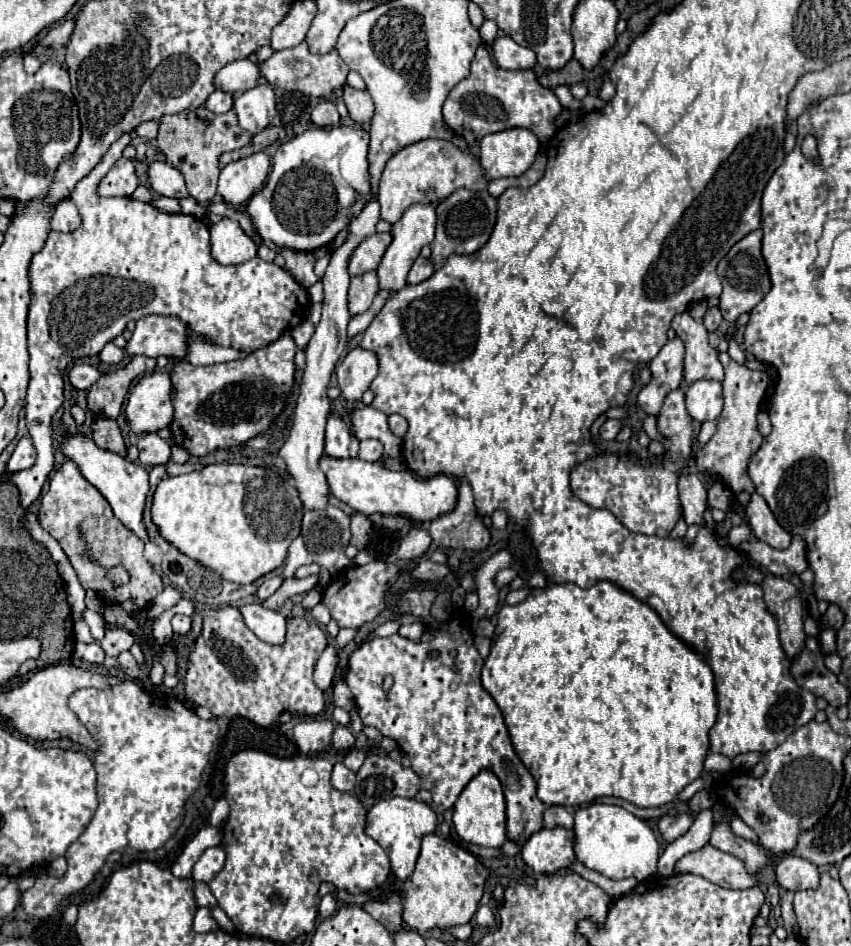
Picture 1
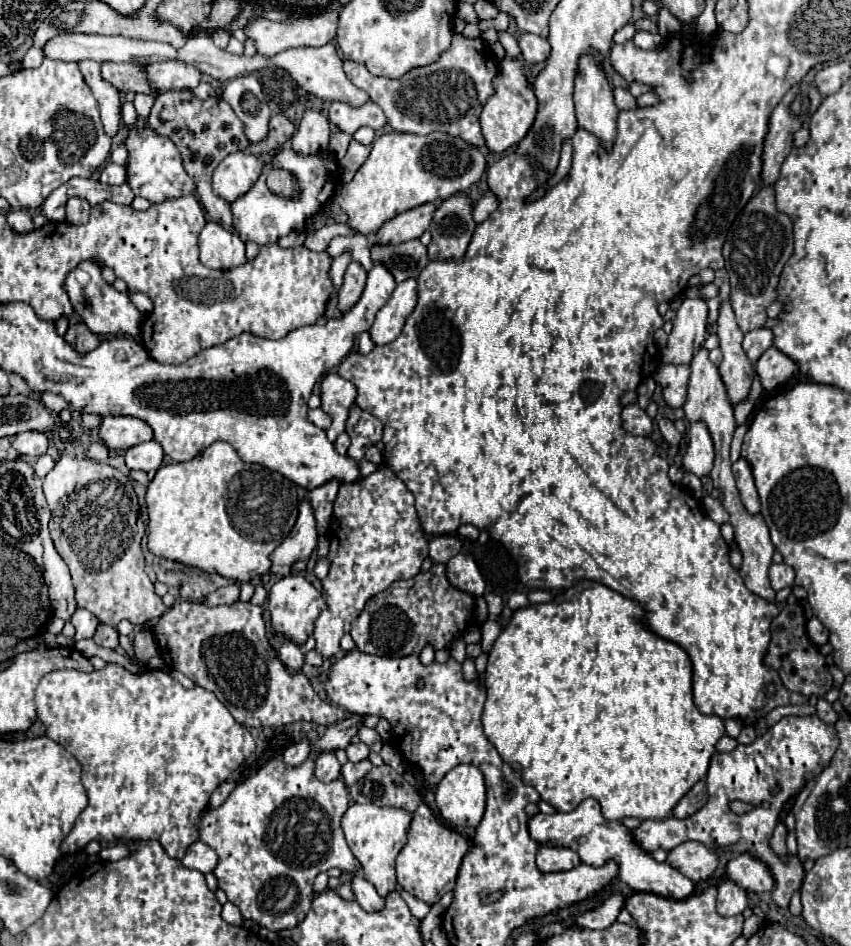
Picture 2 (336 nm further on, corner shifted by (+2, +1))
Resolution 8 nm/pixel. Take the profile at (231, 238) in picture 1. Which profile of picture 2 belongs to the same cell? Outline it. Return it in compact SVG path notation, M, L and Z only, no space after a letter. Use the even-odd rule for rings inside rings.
M208 221L200 233L200 261L210 269L234 269L246 263L240 237L216 221Z

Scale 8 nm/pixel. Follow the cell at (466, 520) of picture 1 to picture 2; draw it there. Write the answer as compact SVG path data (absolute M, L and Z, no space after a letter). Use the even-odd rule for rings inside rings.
M438 535L430 541L430 559L434 563L448 563L450 557L460 553L462 543L456 535Z

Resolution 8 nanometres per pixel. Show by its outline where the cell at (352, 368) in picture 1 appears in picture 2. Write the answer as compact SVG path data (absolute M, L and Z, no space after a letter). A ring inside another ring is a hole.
M406 279L398 283L388 303L378 311L374 325L370 329L370 337L376 347L388 345L400 335L402 323L406 321L406 315L410 315L410 311L414 309L414 303L416 303L416 281Z

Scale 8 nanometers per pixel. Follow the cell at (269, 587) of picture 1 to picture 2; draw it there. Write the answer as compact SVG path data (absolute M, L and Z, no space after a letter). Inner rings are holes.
M232 583L228 587L220 587L214 593L210 593L206 597L206 605L210 605L210 607L214 607L214 605L230 605L230 603L236 603L238 597L240 597L240 585Z

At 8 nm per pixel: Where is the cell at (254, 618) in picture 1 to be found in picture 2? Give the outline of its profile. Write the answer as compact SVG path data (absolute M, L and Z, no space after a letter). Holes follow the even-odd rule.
M284 641L278 649L278 657L280 661L290 669L290 671L298 671L304 665L304 653L300 651L300 647L292 641Z

